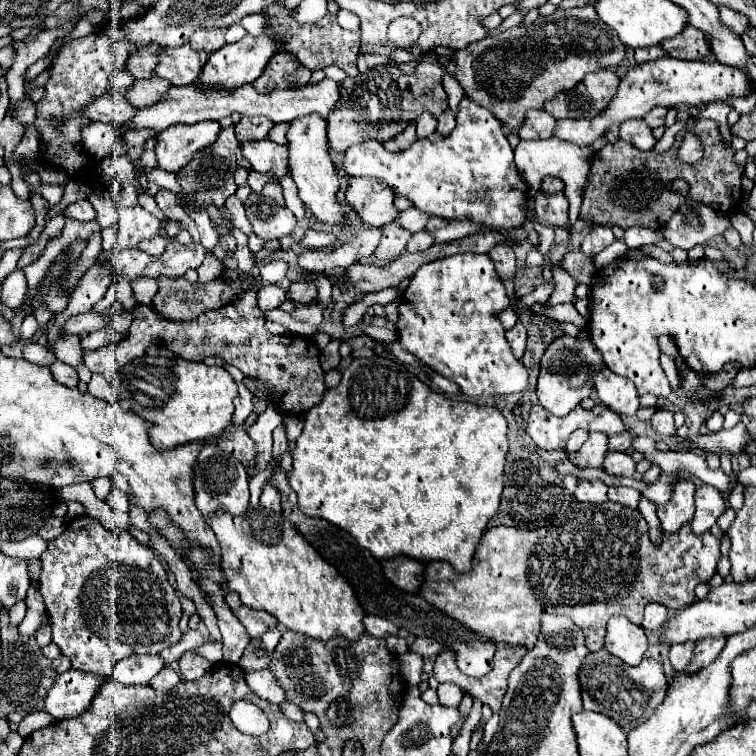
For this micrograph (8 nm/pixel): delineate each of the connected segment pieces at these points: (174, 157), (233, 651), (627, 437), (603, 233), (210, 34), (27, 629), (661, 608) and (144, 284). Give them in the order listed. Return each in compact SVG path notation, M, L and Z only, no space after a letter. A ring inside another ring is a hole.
M209 119L195 125L173 125L157 135L157 161L165 171L179 171L199 149L217 141L221 127L219 121Z
M205 583L205 591L213 595L213 611L223 637L223 661L237 663L251 637L247 635L245 627L235 619L235 615L231 613L229 605L221 599L221 595L217 595L217 587L213 587L213 583Z
M625 431L625 435L613 435L609 437L609 449L611 451L627 451L633 445L633 431Z
M595 225L595 227L587 233L587 237L583 239L583 243L581 243L581 251L583 251L587 257L593 257L595 253L603 251L603 249L605 249L607 245L611 245L613 241L615 241L615 237L613 237L611 227Z
M197 31L191 37L191 47L193 51L205 51L207 55L215 53L221 45L225 45L225 37L223 31Z
M31 575L31 587L29 587L29 593L25 597L25 603L27 603L27 615L19 625L19 635L33 637L35 631L45 621L45 603L43 603L43 597L39 593L39 583L37 583L35 575Z
M649 603L649 605L645 607L645 617L643 617L641 627L643 627L647 633L655 633L655 631L659 631L659 629L665 627L667 615L669 615L669 611L667 611L665 605L661 605L661 603Z
M139 279L131 287L141 305L151 305L153 297L157 295L157 281L153 281L153 279Z

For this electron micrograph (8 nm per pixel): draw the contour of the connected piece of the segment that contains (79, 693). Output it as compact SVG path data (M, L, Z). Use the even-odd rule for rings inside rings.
M77 669L61 673L45 697L45 711L57 721L81 715L107 679L107 675L93 675Z

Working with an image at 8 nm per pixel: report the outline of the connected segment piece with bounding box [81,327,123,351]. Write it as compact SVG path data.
M105 327L105 329L101 329L101 331L95 331L95 333L87 335L87 337L81 341L81 349L83 349L83 351L99 349L99 347L117 343L121 337L123 337L123 335L121 335L115 327Z

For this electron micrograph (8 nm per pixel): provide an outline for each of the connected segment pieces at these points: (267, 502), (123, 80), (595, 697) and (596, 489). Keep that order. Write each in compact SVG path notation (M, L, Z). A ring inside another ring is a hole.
M269 481L263 485L261 505L263 505L263 507L267 507L267 509L273 509L273 511L281 511L281 497L279 497L279 491L277 491L277 489L273 489Z
M127 71L117 73L117 75L111 77L111 89L113 89L113 93L119 93L119 95L129 91L133 87L133 83L135 83L135 77L131 73L127 73Z
M605 649L589 653L585 657L585 663L579 669L579 685L581 685L583 707L587 711L597 711L611 717L627 733L633 727L645 723L645 719L653 715L653 711L667 693L667 679L663 673L663 665L659 661L643 659L639 667L627 667L627 663L619 661L615 655L611 655Z
M579 479L573 495L577 501L605 503L607 501L607 485L601 479Z

